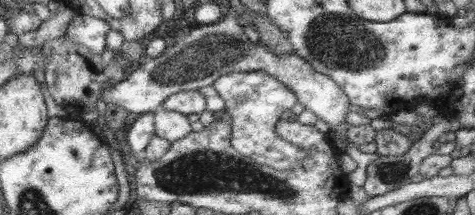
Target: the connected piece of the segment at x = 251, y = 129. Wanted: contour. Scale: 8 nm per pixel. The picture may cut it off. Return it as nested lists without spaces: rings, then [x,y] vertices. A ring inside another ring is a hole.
[[[260,71],[231,72],[215,79],[213,88],[223,99],[223,110],[229,113],[231,120],[231,139],[229,144],[235,151],[250,158],[257,164],[272,169],[293,169],[307,157],[307,152],[295,144],[282,140],[275,132],[275,124],[285,110],[298,102],[297,97],[284,85]],[[241,98],[242,102],[235,102]]]

